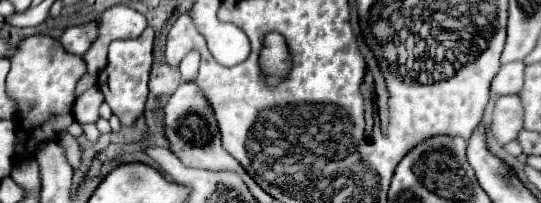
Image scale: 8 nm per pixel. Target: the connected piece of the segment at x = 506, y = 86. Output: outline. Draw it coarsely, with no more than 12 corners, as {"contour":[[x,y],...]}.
{"contour":[[523,62],[501,66],[491,82],[495,94],[519,94]]}

